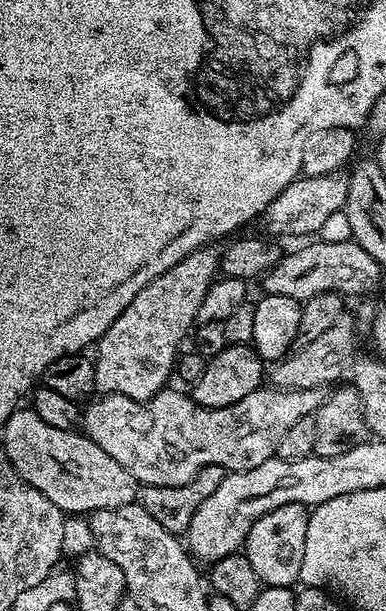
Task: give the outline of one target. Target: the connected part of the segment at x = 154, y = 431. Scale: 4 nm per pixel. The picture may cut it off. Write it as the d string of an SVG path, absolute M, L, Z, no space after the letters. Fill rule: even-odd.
M261 388L238 400L238 404L230 404L226 408L206 408L199 406L185 391L183 394L180 390L172 389L159 390L146 402L130 400L130 396L121 394L105 394L89 401L82 410L83 433L94 440L102 452L110 452L118 464L136 477L141 487L181 486L194 480L204 466L220 466L225 472L258 468L258 464L274 457L282 436L286 436L289 428L298 420L313 417L326 397L323 389Z

